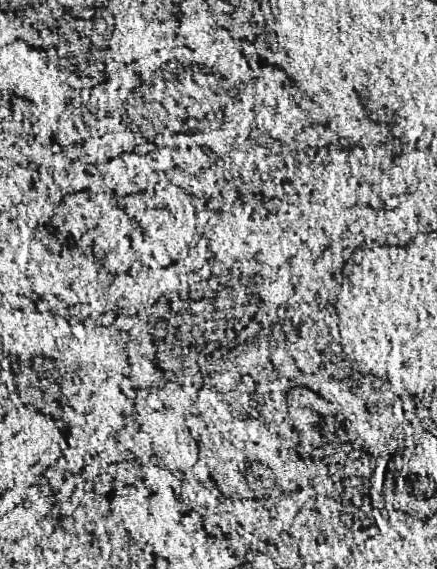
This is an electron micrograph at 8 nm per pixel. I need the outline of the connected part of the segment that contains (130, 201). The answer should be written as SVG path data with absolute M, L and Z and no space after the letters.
M73 166L73 174L71 174L71 188L93 188L97 192L103 194L111 194L115 204L123 206L123 210L127 210L133 220L135 220L135 232L133 232L133 246L141 256L151 258L153 264L157 266L167 266L167 264L175 264L185 260L185 256L189 256L195 248L195 244L201 240L201 228L197 222L197 212L195 212L195 200L189 192L185 192L183 188L179 188L177 184L165 180L159 180L157 184L141 190L141 192L133 192L133 194L115 194L99 176L87 176L83 172L81 166Z

